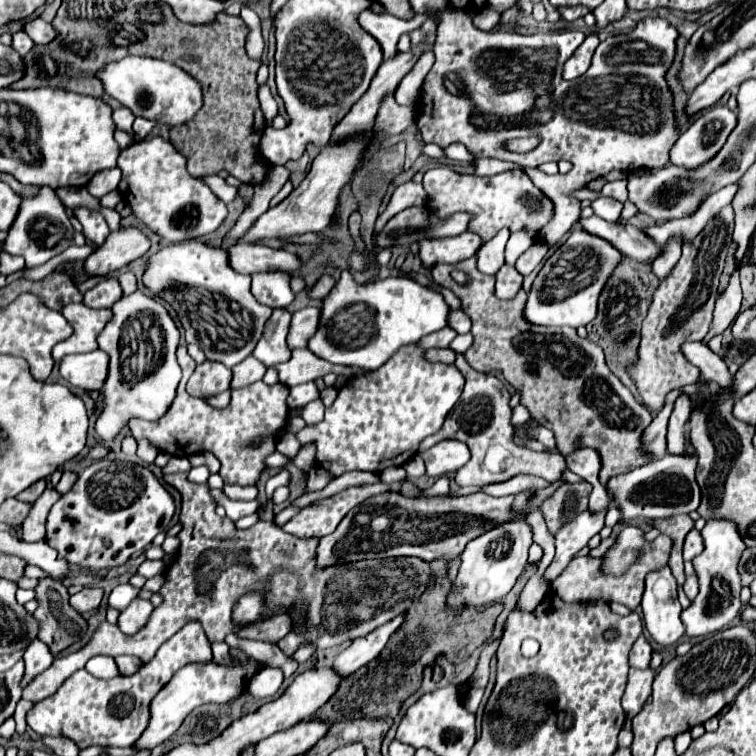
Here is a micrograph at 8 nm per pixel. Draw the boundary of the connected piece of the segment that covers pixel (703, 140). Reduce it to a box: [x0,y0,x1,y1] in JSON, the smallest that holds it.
[671,107,735,167]

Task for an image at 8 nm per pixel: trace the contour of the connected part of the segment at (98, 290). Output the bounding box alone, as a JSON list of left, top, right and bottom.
[83,279,123,309]

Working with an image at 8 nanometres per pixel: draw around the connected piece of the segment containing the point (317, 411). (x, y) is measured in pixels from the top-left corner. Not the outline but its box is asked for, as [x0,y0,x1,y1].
[301,399,325,425]

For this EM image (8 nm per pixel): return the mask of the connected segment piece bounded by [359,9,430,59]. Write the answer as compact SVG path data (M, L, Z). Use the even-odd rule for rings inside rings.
M367 9L367 11L363 11L359 15L359 23L361 23L361 27L365 27L365 31L369 31L381 43L385 59L391 59L391 57L395 57L399 53L397 51L399 37L403 33L419 28L425 22L425 19L429 19L429 17L430 15L424 12L421 15L415 15L413 21L403 21L403 19L397 19L397 17L389 15L389 13L375 15L373 11Z

